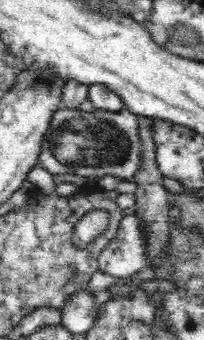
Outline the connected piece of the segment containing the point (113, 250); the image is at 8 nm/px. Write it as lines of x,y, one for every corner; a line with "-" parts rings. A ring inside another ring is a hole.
135,215
124,216
115,236
98,256
98,269
117,277
130,277
145,268
142,240

